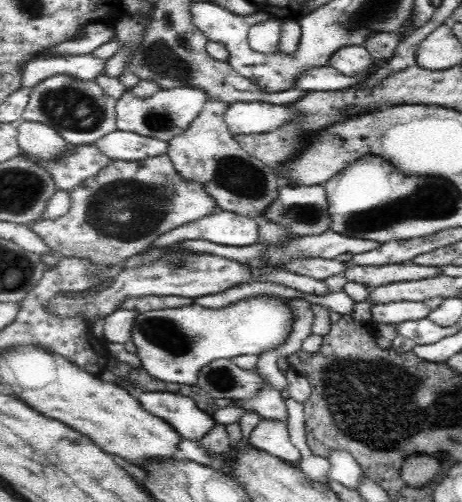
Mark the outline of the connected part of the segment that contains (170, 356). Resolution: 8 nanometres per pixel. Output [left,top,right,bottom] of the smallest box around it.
[123,297,291,385]

